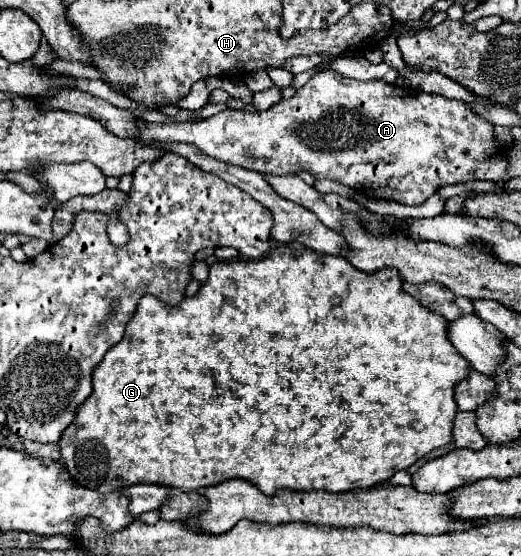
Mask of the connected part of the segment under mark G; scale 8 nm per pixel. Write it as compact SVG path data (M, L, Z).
M280 245L260 259L248 261L218 261L210 265L206 283L200 285L194 297L184 297L180 305L164 305L158 297L144 295L136 313L126 325L126 333L92 373L92 393L78 405L76 417L64 429L58 445L62 463L70 477L102 495L136 483L162 483L184 491L204 489L228 479L240 477L254 483L262 493L278 489L294 491L324 490L330 493L354 491L388 481L396 471L408 469L420 457L452 439L452 425L458 413L454 403L454 385L468 375L468 361L460 357L456 347L446 337L448 321L402 293L402 281L396 269L364 273L352 267L348 259L322 255L304 245Z

